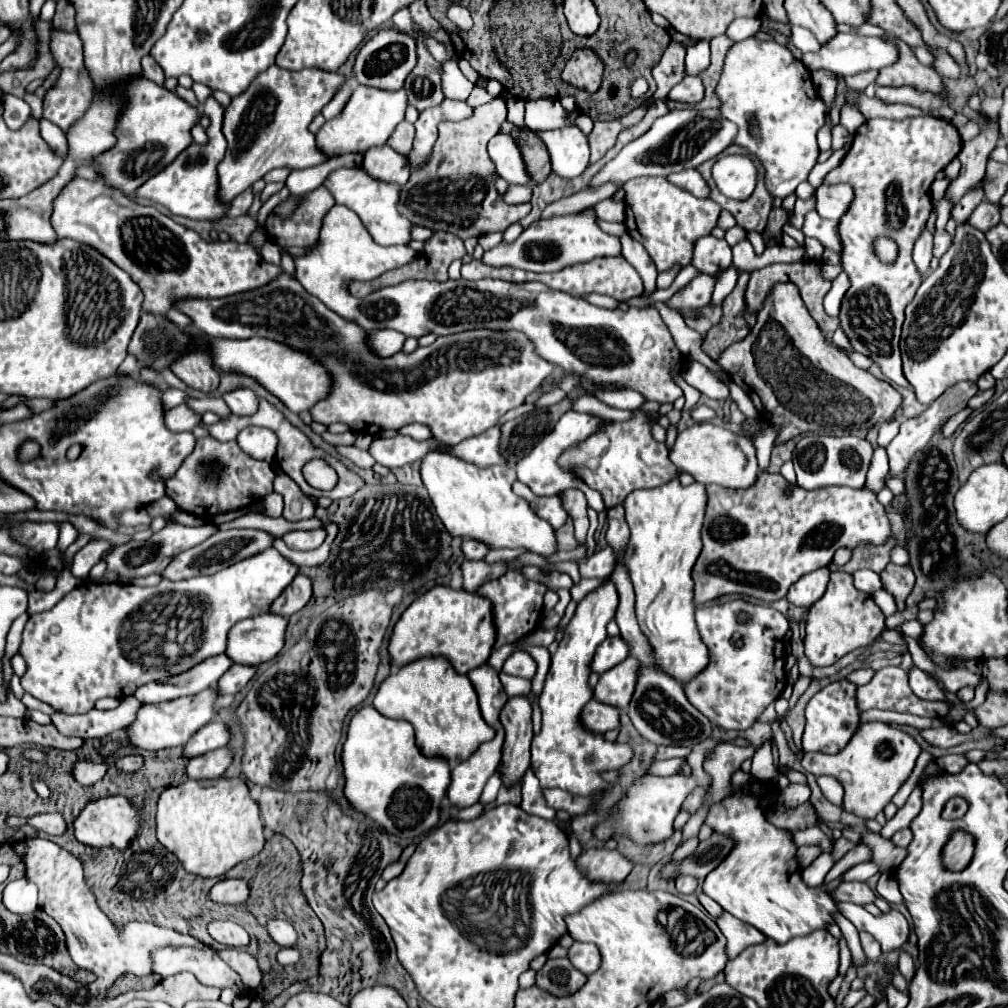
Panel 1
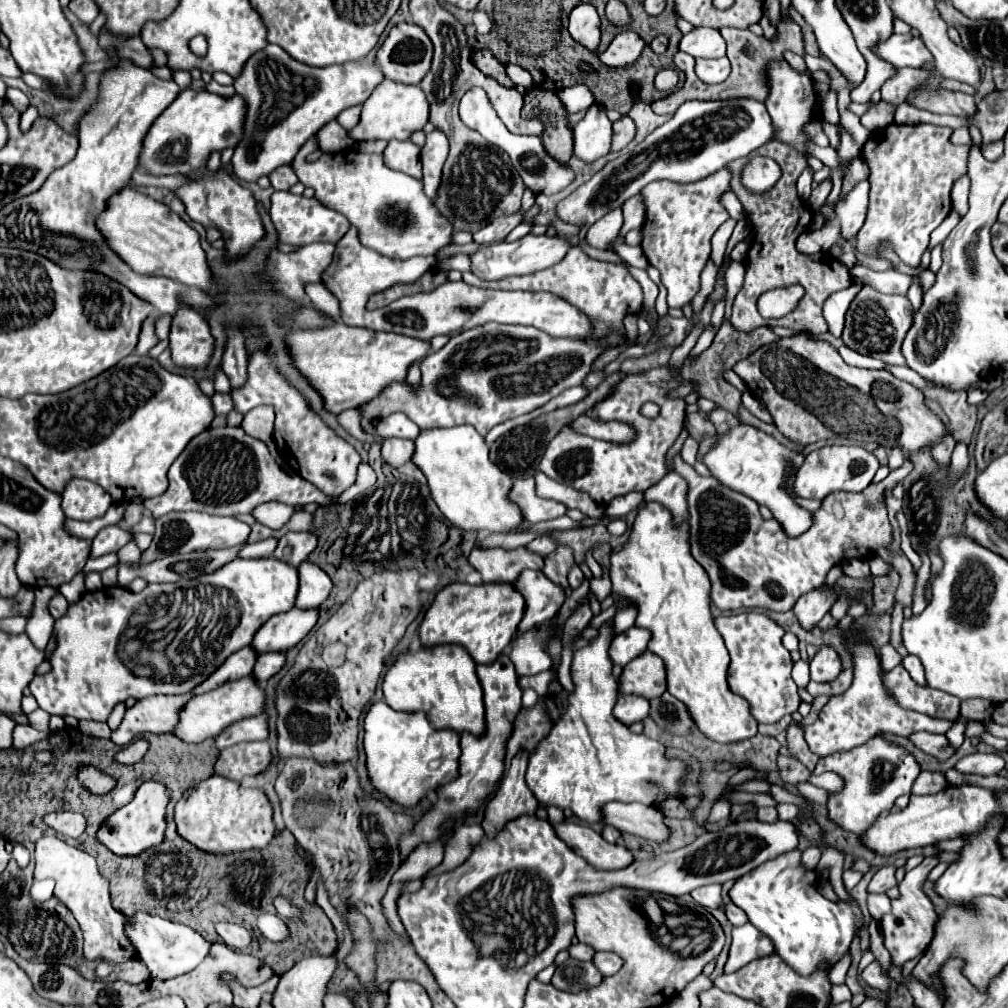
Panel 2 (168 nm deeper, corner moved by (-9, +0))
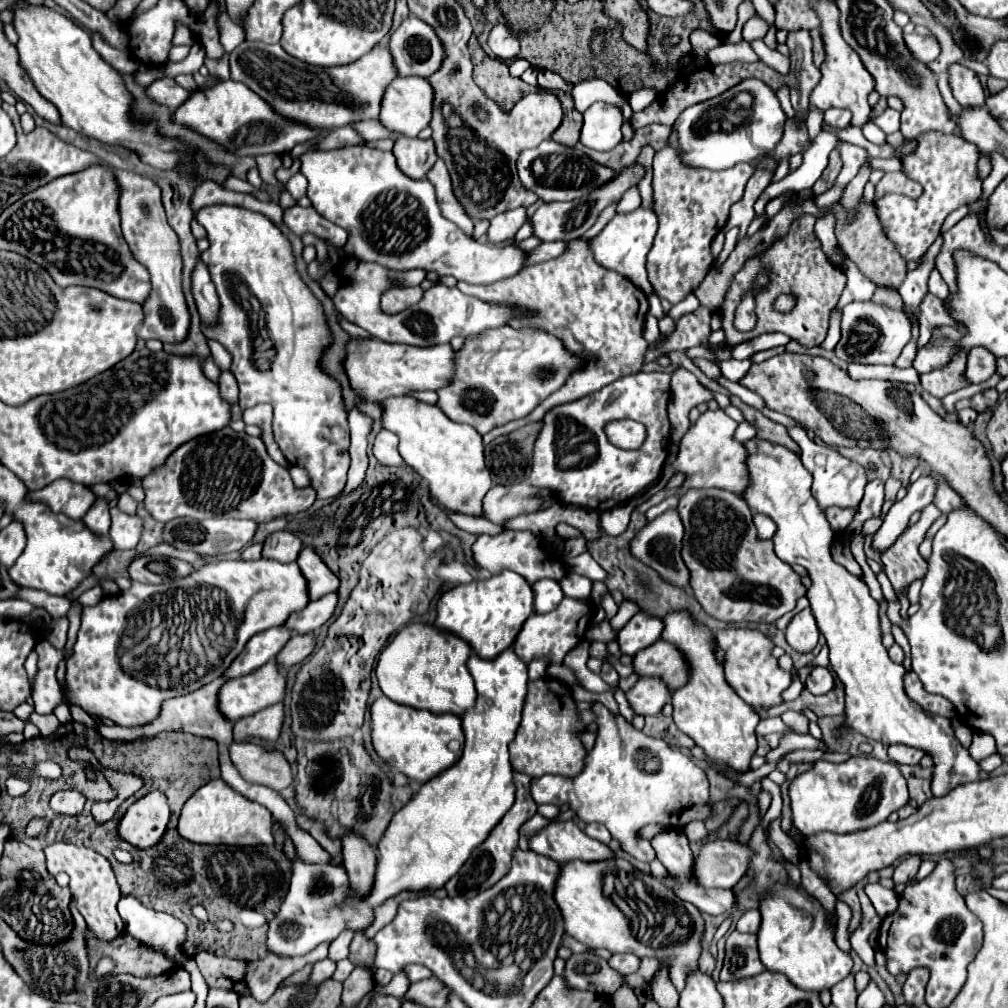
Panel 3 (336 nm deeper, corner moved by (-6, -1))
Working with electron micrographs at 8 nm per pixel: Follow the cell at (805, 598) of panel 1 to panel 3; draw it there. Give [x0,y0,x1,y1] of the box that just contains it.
[786,608,820,652]

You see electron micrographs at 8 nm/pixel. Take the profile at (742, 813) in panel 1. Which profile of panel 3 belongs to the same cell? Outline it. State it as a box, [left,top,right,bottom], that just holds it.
[758,880,852,992]

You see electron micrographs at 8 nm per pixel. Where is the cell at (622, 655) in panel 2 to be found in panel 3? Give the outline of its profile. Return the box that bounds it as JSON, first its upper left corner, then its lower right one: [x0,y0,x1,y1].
[618,614,664,656]

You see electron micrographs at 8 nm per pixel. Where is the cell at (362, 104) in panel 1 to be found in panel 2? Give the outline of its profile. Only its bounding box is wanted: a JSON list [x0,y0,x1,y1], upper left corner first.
[349,79,429,141]

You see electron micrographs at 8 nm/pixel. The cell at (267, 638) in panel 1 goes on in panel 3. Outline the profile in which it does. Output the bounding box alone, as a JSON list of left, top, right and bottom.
[282,592,338,634]

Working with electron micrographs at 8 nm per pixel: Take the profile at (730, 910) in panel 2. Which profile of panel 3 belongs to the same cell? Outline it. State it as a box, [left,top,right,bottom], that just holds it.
[736,910,760,934]

